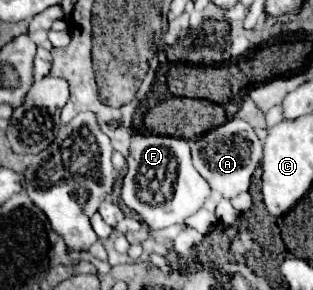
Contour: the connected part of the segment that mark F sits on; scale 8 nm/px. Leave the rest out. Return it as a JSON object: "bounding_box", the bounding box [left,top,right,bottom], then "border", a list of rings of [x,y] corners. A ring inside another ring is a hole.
{"bounding_box":[122,130,210,230],"border":[[[132,130],[128,172],[122,184],[122,202],[130,210],[134,210],[150,226],[150,230],[160,230],[160,228],[168,228],[172,224],[184,222],[188,216],[192,216],[204,206],[208,196],[210,196],[210,186],[192,166],[190,146],[184,138]],[[174,168],[178,168],[176,178],[174,178]],[[168,190],[174,190],[174,192],[166,200]]]}

